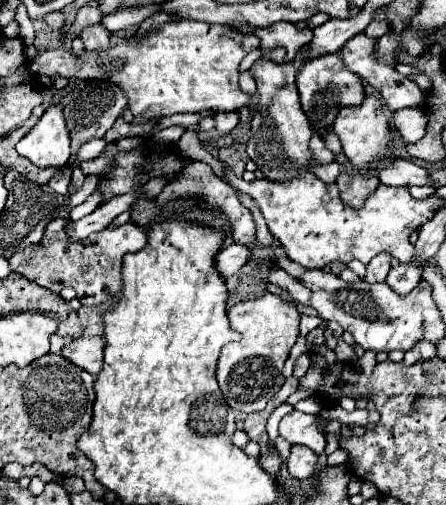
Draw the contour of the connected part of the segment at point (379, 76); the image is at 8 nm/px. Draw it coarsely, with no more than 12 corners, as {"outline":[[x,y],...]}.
{"outline":[[358,33],[342,47],[346,69],[384,97],[390,111],[422,107],[424,93],[376,61],[376,39]]}

